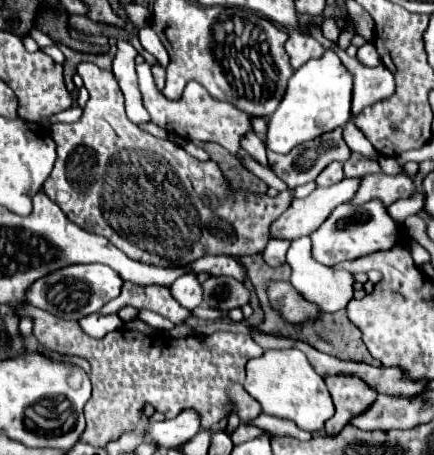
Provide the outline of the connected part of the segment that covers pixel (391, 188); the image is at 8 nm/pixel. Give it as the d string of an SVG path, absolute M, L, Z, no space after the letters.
M405 171L397 173L397 175L377 173L377 175L363 177L357 197L353 197L353 203L363 205L365 201L371 201L373 197L381 197L381 201L385 201L385 205L389 205L397 199L407 199L413 193L415 193L415 185Z

